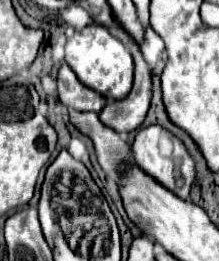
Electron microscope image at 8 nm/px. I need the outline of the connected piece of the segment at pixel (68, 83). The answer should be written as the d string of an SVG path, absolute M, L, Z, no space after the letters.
M61 64L57 70L57 94L59 100L73 110L101 112L101 108L105 106L105 98L93 92L91 88L83 86L67 64Z

